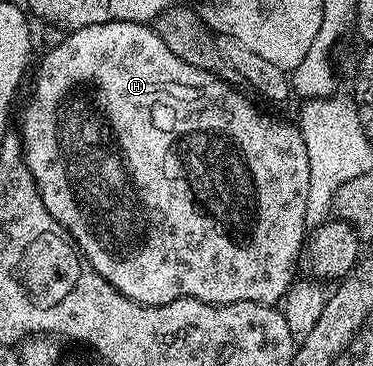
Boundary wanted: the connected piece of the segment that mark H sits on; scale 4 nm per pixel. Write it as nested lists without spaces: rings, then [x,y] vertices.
[[[109,21],[101,25],[76,27],[68,30],[50,50],[51,52],[44,57],[43,64],[39,67],[39,76],[36,77],[35,84],[31,87],[31,96],[28,97],[27,104],[23,107],[23,131],[21,130],[23,159],[27,162],[27,168],[33,177],[33,181],[37,185],[39,196],[45,205],[45,209],[53,216],[56,224],[66,232],[71,242],[75,244],[83,258],[90,263],[94,271],[101,273],[101,277],[105,277],[105,281],[109,281],[109,285],[113,285],[125,297],[129,297],[141,305],[149,305],[150,307],[160,307],[169,301],[177,301],[178,299],[196,299],[197,301],[205,301],[206,303],[253,301],[254,303],[278,304],[293,286],[293,280],[296,278],[296,276],[294,277],[295,262],[297,264],[300,262],[301,252],[305,247],[305,236],[309,231],[307,221],[307,213],[309,210],[307,205],[309,201],[309,152],[305,149],[303,134],[299,131],[298,126],[296,126],[294,122],[282,123],[279,119],[270,119],[269,116],[262,115],[262,113],[238,91],[238,86],[220,79],[219,76],[213,74],[212,71],[197,69],[193,65],[188,65],[186,61],[181,61],[181,57],[173,57],[173,53],[169,53],[169,49],[165,49],[165,41],[161,41],[161,37],[157,37],[157,33],[146,23]]]

